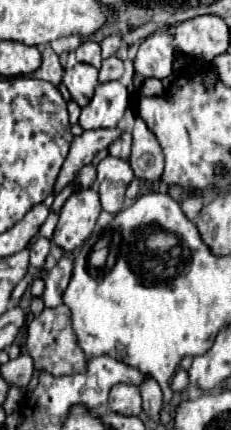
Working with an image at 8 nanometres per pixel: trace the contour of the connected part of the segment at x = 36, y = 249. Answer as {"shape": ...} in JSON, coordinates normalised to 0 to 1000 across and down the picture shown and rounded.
{"shape":[[[169,549],[160,563],[134,572],[134,609],[126,609],[134,623],[186,619],[186,609],[195,609],[212,581],[221,581],[221,558],[195,553],[195,549]]]}

